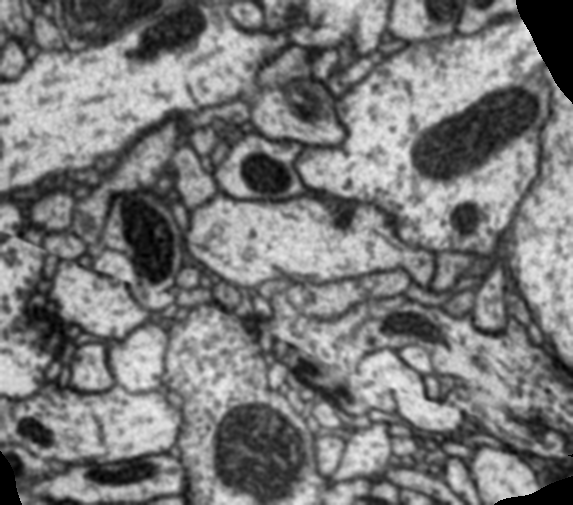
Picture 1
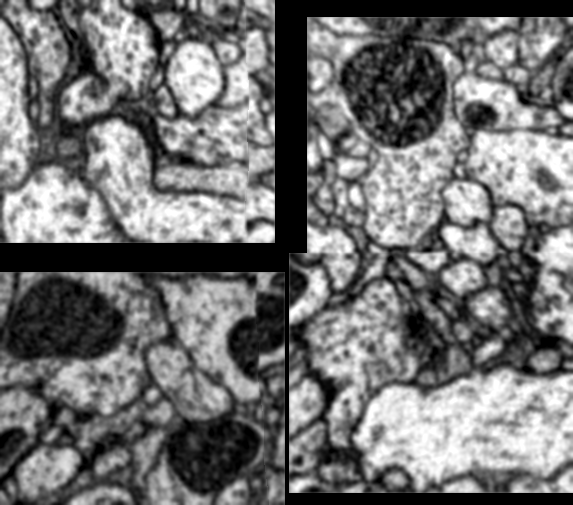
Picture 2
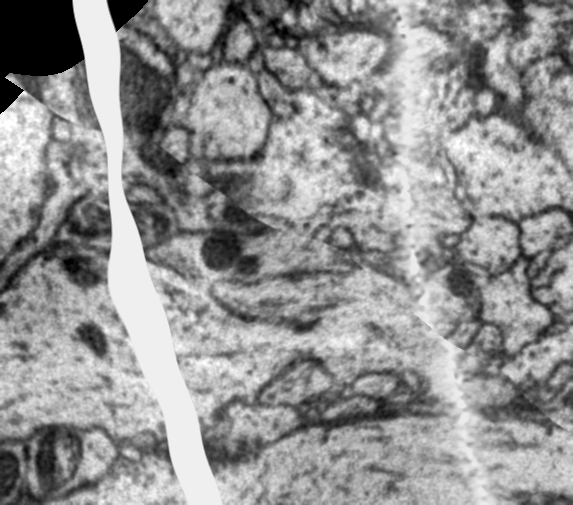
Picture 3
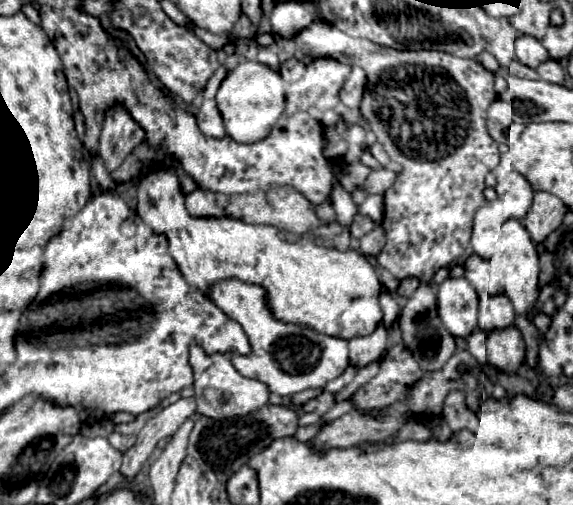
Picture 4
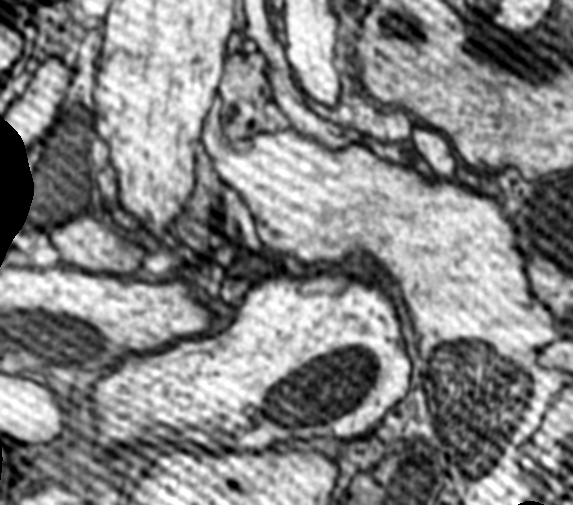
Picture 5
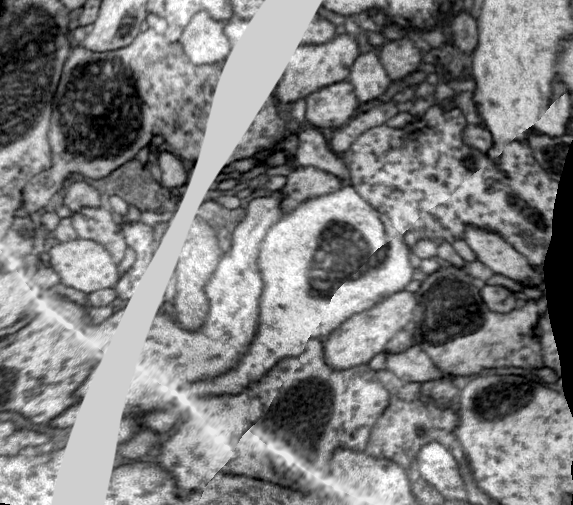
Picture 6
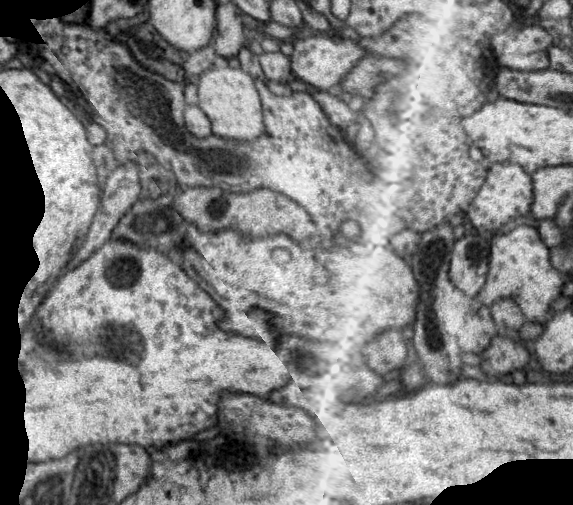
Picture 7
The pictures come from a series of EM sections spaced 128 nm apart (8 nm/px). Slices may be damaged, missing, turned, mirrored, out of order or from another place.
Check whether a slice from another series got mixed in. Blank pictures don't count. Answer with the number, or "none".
5

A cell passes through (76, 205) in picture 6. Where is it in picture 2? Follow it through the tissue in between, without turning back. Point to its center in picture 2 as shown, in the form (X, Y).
(320, 68)

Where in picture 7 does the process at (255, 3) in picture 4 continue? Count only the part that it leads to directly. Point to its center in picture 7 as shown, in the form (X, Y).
(229, 42)

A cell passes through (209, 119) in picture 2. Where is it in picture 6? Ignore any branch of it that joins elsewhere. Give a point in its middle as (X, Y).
(146, 241)

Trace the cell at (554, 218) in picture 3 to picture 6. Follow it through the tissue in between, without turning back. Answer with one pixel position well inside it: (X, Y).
(252, 1)

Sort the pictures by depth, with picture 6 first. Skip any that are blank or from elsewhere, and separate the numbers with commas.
6, 2, 4, 1, 7, 3

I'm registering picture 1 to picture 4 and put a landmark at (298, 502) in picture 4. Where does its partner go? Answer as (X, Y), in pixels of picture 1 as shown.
(186, 28)

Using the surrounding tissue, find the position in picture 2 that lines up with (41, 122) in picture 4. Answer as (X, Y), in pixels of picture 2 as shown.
(0, 100)

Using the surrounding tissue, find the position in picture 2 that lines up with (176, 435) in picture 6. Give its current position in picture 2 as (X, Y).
(61, 169)

